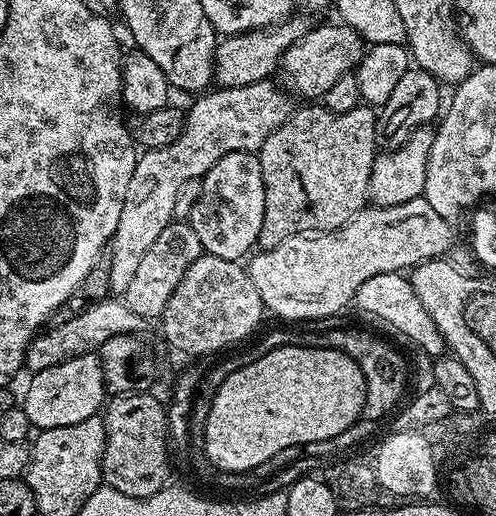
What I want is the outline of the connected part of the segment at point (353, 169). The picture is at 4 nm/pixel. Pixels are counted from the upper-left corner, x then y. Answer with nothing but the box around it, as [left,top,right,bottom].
[257,104,377,248]

